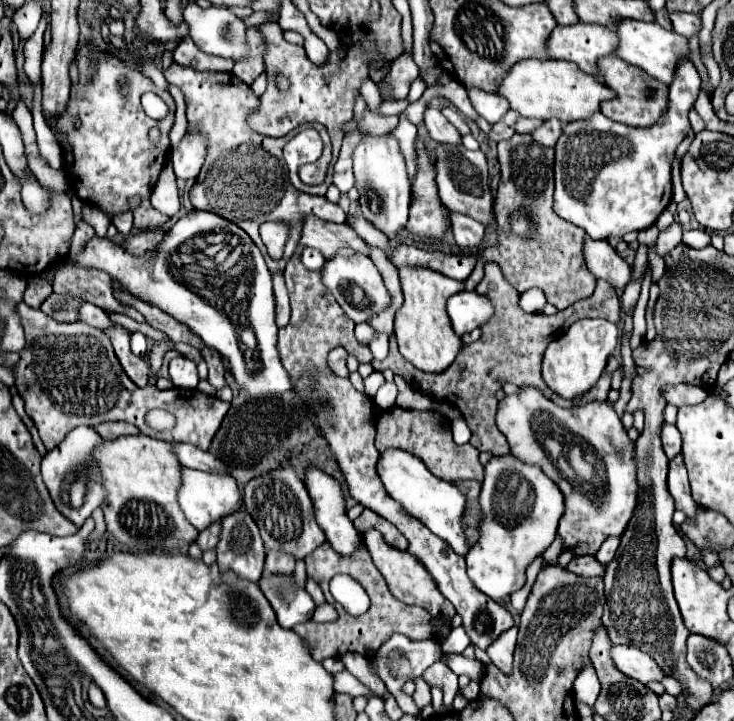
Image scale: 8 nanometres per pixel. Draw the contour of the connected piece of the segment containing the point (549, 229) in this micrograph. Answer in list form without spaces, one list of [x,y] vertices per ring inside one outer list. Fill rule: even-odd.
[[[513,135],[499,145],[499,165],[501,181],[493,205],[497,243],[479,251],[477,265],[469,279],[465,279],[465,291],[473,291],[483,279],[483,265],[493,261],[501,267],[505,279],[517,289],[525,291],[537,287],[545,293],[547,303],[557,309],[567,309],[569,305],[589,297],[595,291],[595,277],[585,267],[583,243],[585,231],[563,221],[553,211],[553,149],[541,147],[531,139],[531,135]],[[521,211],[529,223],[533,223],[531,237],[519,237],[511,233],[511,219]]]

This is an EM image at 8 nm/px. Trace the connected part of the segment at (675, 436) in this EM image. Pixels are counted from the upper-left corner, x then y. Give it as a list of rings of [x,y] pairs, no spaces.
[[[663,423],[661,439],[663,439],[663,449],[665,449],[667,457],[675,457],[681,451],[681,435],[679,435],[675,425]]]

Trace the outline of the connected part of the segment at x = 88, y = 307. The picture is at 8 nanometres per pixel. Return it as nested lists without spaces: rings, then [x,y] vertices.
[[[91,303],[81,305],[81,321],[87,323],[87,325],[91,325],[91,327],[97,327],[97,329],[101,329],[101,331],[107,331],[109,327],[115,325],[101,307],[91,305]]]

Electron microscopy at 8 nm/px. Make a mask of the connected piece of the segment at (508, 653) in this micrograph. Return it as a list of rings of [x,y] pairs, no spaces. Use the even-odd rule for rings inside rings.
[[[511,627],[509,631],[503,631],[499,639],[495,639],[487,647],[487,655],[495,667],[499,667],[503,673],[511,673],[513,667],[513,649],[517,641],[517,627]]]

